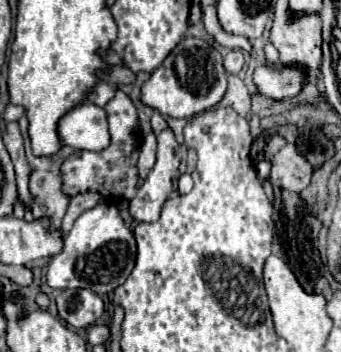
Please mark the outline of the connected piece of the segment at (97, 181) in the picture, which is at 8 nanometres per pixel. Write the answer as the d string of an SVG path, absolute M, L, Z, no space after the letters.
M116 91L116 95L104 105L106 117L108 117L108 131L110 131L110 145L104 151L76 151L68 155L60 165L60 177L62 177L62 193L68 197L74 197L84 191L100 193L102 197L110 201L118 199L132 199L136 195L136 183L138 183L138 153L140 153L140 119L136 113L136 107L132 105L130 97L124 91Z

